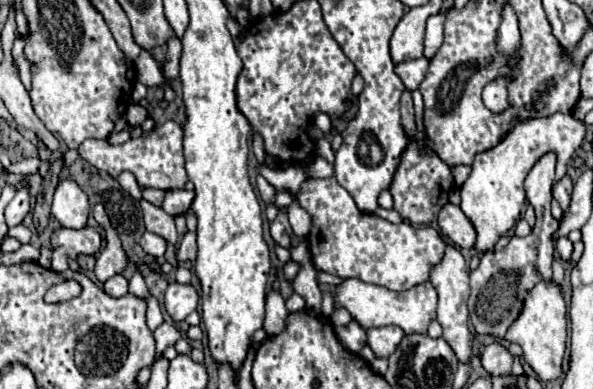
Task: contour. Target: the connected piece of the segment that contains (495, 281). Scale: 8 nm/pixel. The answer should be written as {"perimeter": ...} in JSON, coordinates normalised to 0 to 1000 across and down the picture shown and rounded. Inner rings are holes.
{"perimeter":[[[931,391],[917,396],[901,432],[890,442],[884,488],[890,519],[904,540],[904,581],[901,596],[887,612],[863,607],[857,632],[843,648],[820,648],[809,668],[809,684],[793,699],[793,766],[789,766],[789,797],[793,823],[806,859],[833,859],[840,869],[850,869],[857,838],[874,817],[880,797],[880,776],[890,756],[890,746],[914,715],[927,715],[927,679],[934,663],[934,627],[931,602],[941,586],[941,566],[927,550],[927,514],[931,514],[931,473],[934,473],[934,427],[938,401]]]}

